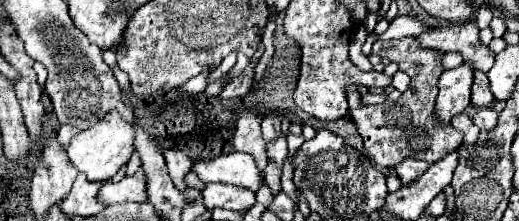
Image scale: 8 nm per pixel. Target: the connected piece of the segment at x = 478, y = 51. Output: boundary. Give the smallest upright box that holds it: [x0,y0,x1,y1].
[415,19,495,71]

